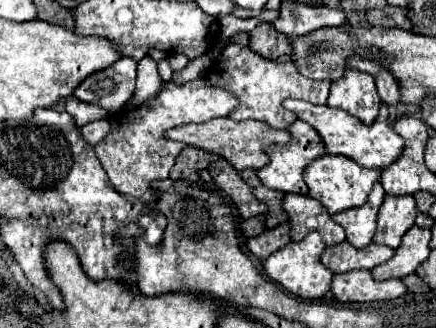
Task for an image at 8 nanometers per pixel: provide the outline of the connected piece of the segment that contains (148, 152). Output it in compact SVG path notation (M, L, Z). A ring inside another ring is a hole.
M203 77L183 85L169 81L161 87L155 99L149 99L139 107L125 107L123 111L113 113L109 117L111 131L95 145L95 153L101 159L111 185L119 193L139 199L153 181L169 177L169 169L175 165L175 159L183 149L181 143L165 139L167 129L187 123L203 123L215 117L227 117L233 107L237 107L237 97L221 91L219 87L207 87Z

